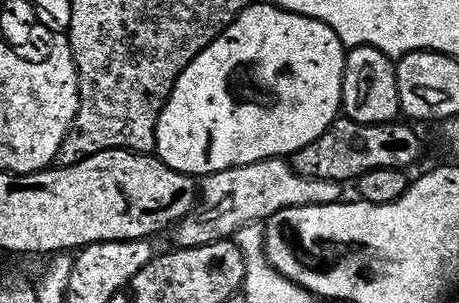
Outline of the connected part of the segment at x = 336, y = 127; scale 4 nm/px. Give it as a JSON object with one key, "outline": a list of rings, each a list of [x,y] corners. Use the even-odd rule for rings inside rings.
{"outline":[[[339,116],[330,126],[326,128],[308,147],[300,147],[292,158],[294,170],[302,177],[320,179],[321,181],[336,181],[339,183],[357,182],[368,171],[377,169],[405,169],[409,170],[422,157],[422,141],[414,129],[409,129],[403,123],[391,123],[388,125],[365,125],[356,123],[351,117]]]}

